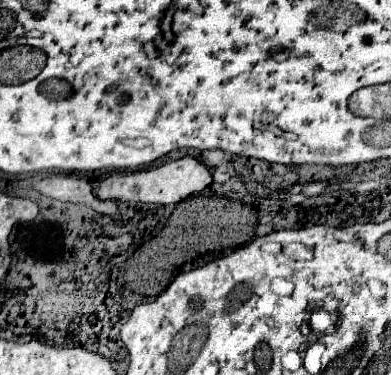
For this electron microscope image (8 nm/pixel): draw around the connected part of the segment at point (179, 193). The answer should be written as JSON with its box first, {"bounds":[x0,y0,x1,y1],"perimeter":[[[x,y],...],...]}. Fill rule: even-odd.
{"bounds":[96,156,212,204],"perimeter":[[[184,156],[174,162],[166,162],[160,168],[140,170],[132,174],[110,174],[106,180],[100,182],[96,196],[100,200],[118,200],[118,202],[154,202],[154,204],[178,204],[180,200],[188,198],[190,194],[202,192],[206,186],[212,184],[210,170],[192,156]]]}

